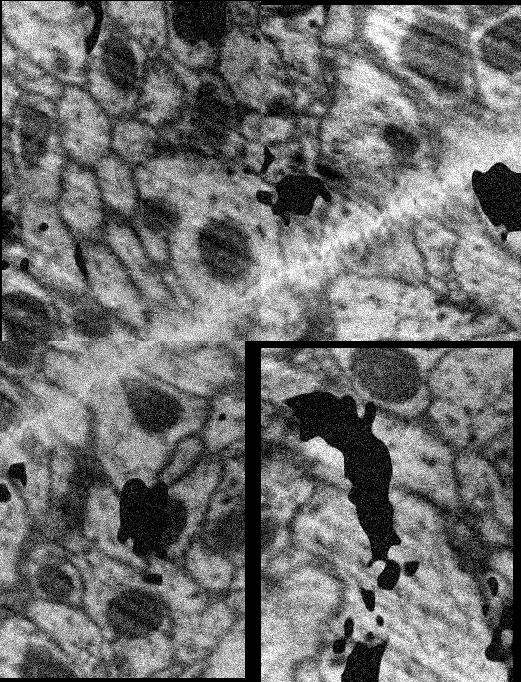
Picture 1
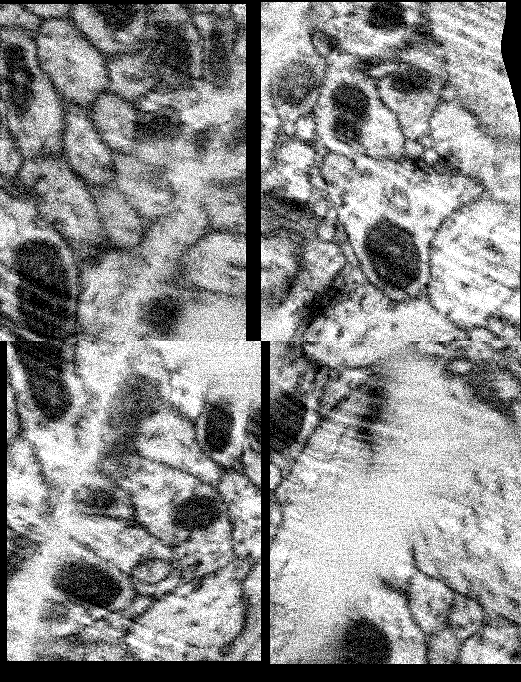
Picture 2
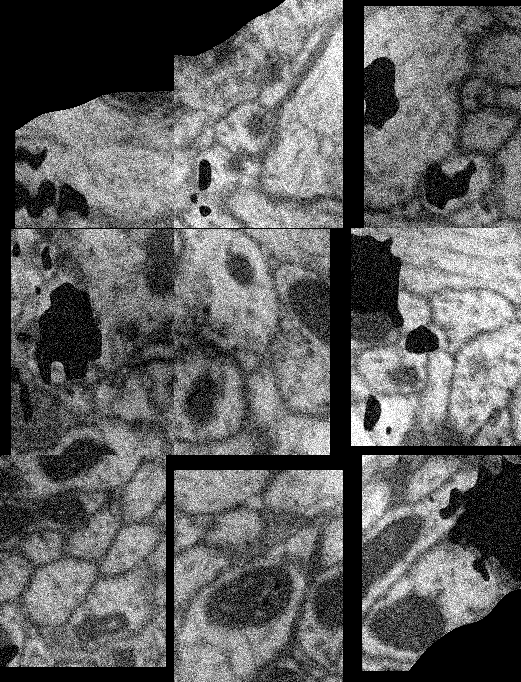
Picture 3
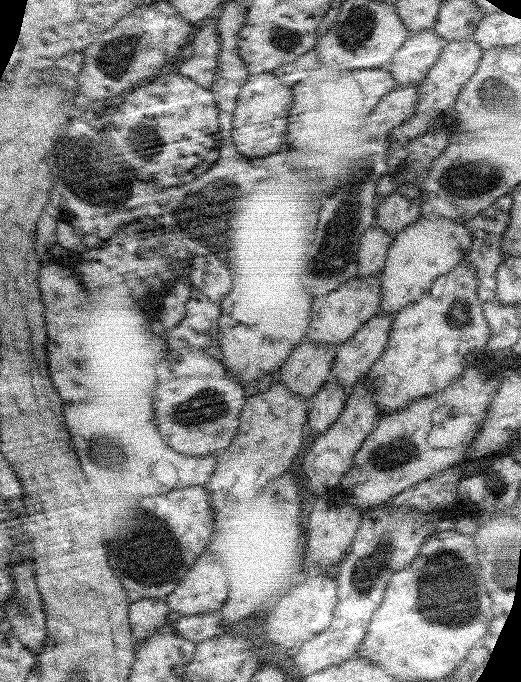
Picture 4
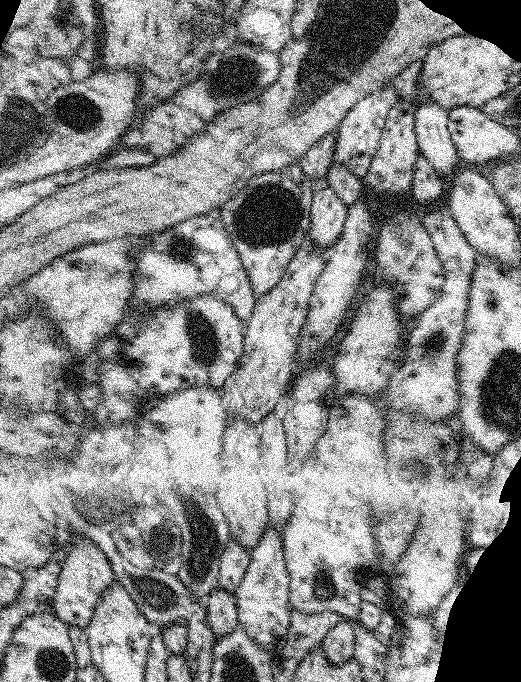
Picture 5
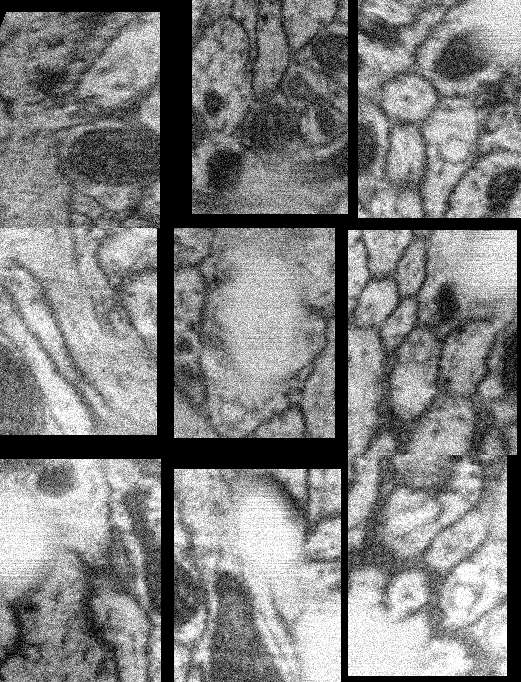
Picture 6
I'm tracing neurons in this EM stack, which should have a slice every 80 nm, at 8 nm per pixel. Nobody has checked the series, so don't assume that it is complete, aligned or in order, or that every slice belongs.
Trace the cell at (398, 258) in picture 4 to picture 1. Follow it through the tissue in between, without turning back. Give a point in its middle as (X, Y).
(85, 133)

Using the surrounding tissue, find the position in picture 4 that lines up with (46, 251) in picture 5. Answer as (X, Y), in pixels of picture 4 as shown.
(37, 358)

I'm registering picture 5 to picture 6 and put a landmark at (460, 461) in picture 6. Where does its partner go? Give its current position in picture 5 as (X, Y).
(419, 302)

